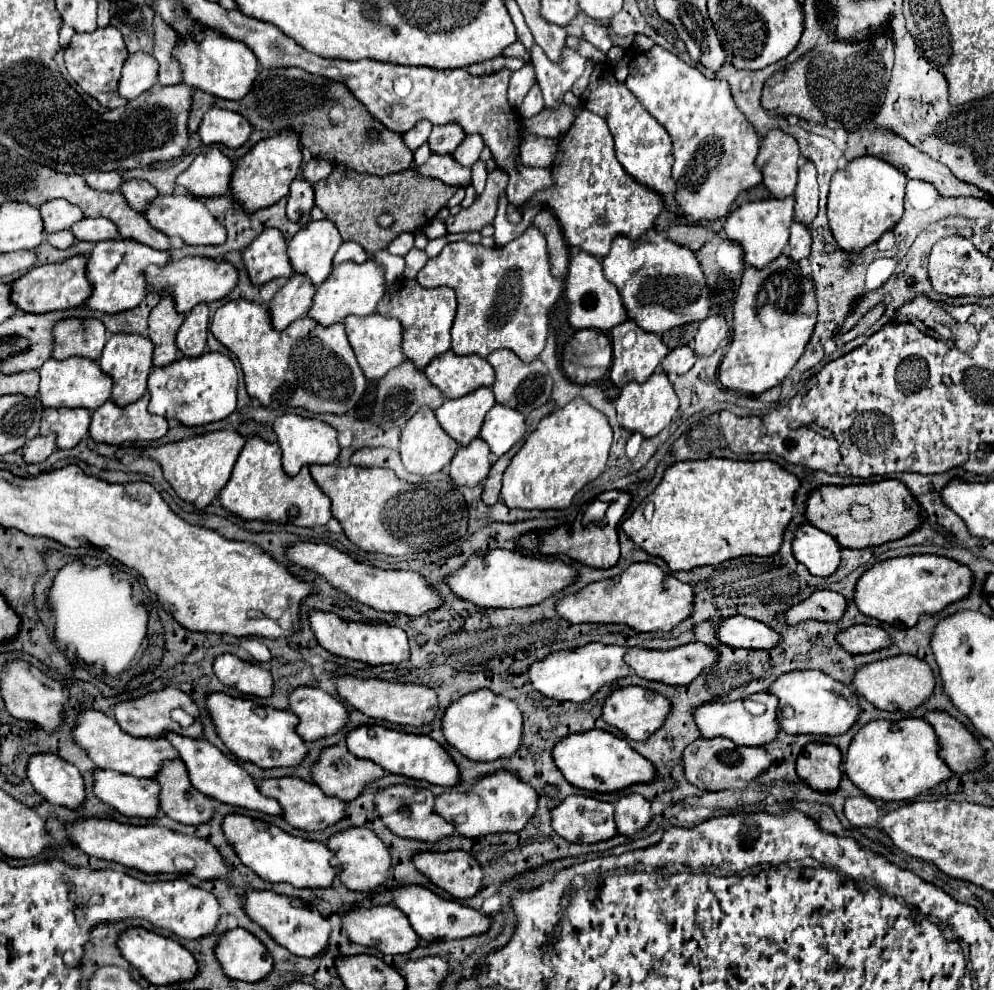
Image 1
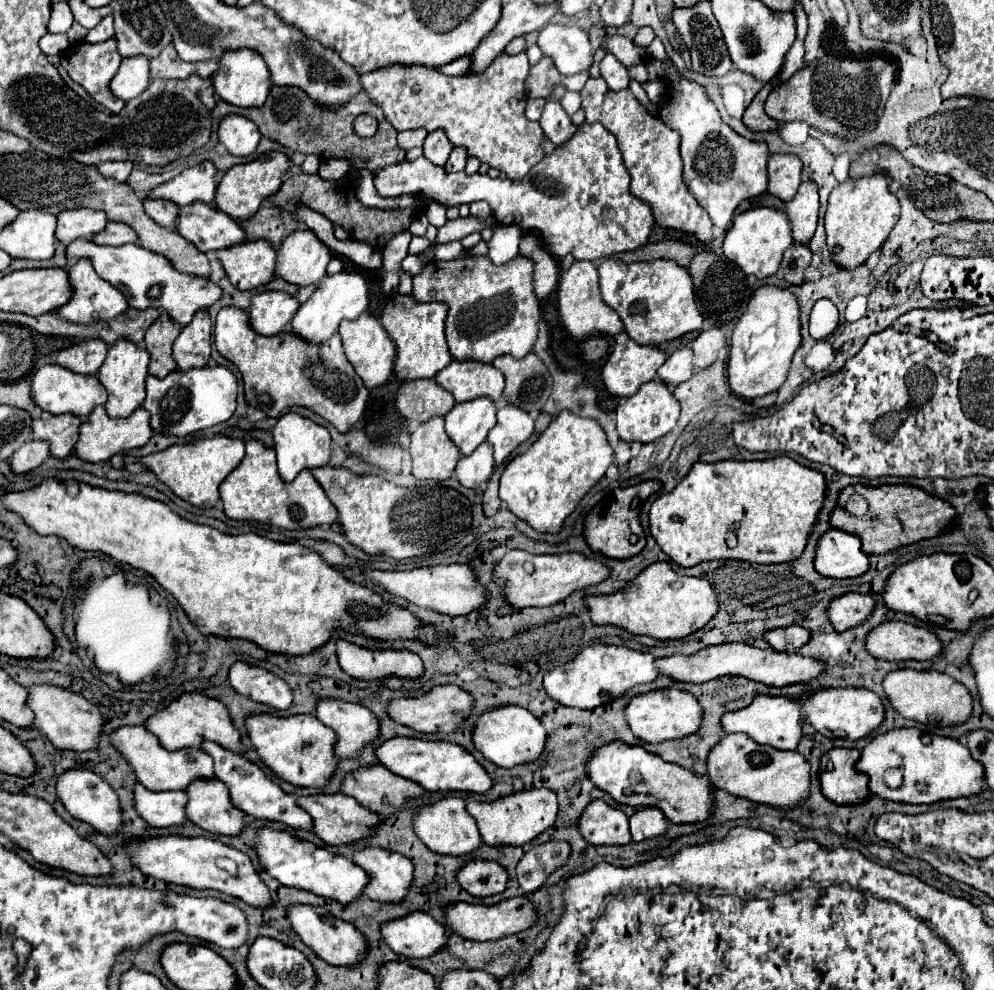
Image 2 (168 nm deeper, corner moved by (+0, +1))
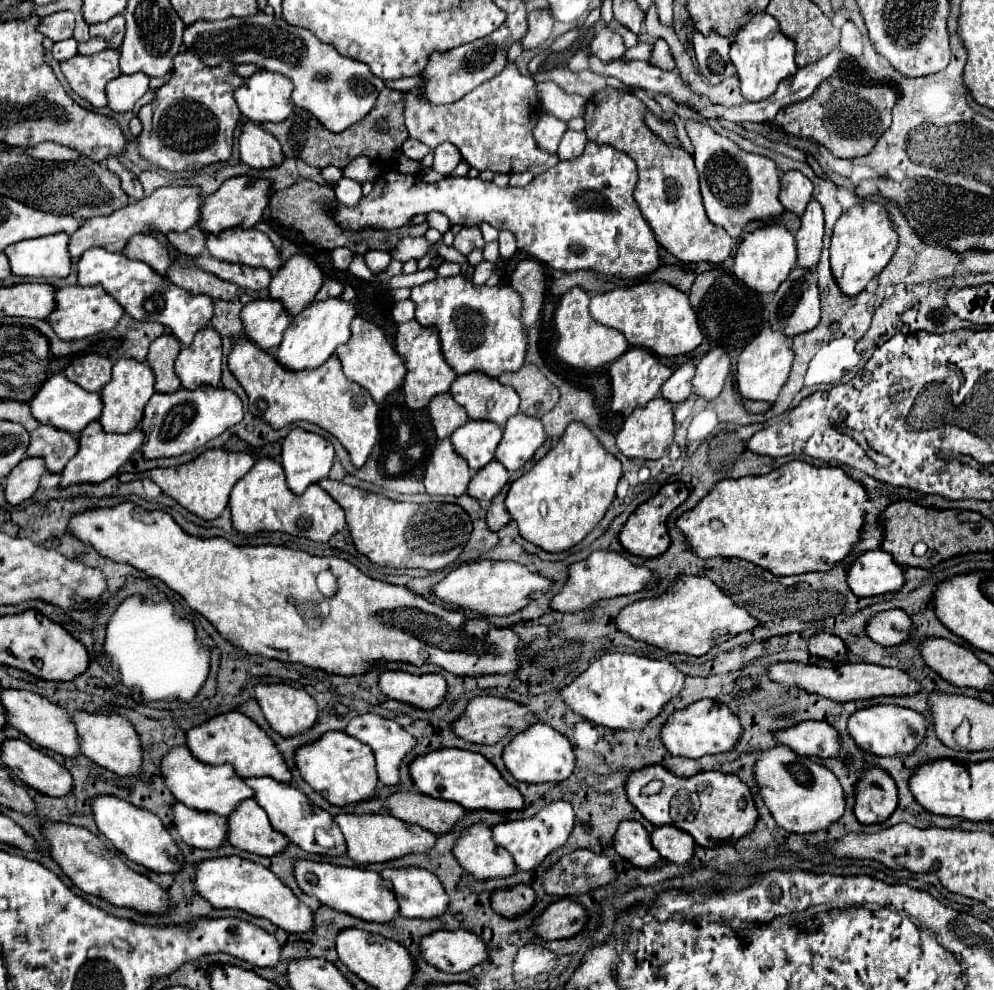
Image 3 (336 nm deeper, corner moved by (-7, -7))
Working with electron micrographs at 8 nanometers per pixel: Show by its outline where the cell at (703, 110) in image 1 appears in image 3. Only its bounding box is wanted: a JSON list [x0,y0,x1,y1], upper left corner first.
[687,123,783,237]

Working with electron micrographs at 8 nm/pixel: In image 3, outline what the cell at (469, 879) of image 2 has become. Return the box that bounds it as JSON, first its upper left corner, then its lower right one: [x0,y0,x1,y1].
[491,885,537,919]

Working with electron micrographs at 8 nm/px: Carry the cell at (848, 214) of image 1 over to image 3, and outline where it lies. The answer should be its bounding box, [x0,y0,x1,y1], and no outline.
[829,203,897,297]

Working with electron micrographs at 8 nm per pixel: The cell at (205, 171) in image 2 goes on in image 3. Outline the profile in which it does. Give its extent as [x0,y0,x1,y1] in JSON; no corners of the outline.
[69,187,203,259]

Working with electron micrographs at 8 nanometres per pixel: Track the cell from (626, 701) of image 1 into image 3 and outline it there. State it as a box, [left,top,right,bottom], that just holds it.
[661,699,743,759]

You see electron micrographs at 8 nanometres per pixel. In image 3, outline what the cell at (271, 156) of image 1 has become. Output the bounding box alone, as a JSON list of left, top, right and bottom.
[199,177,271,235]

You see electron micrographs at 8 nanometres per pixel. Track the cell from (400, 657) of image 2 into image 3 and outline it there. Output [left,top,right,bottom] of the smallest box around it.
[379,671,447,709]

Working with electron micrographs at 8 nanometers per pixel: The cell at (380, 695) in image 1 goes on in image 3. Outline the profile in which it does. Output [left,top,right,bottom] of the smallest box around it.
[453,697,541,745]

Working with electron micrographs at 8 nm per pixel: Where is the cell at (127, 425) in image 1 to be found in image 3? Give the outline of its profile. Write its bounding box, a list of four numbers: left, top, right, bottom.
[59,421,143,487]

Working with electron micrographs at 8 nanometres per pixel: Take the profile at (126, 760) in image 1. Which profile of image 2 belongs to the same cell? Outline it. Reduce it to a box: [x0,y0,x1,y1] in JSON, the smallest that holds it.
[110,725,212,791]

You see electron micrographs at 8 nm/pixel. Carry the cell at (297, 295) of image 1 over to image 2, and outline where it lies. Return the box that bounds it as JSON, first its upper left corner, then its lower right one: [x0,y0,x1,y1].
[248,291,300,335]

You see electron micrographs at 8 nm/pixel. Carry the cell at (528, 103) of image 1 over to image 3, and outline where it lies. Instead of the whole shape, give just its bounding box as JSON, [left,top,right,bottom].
[533,113,567,153]

